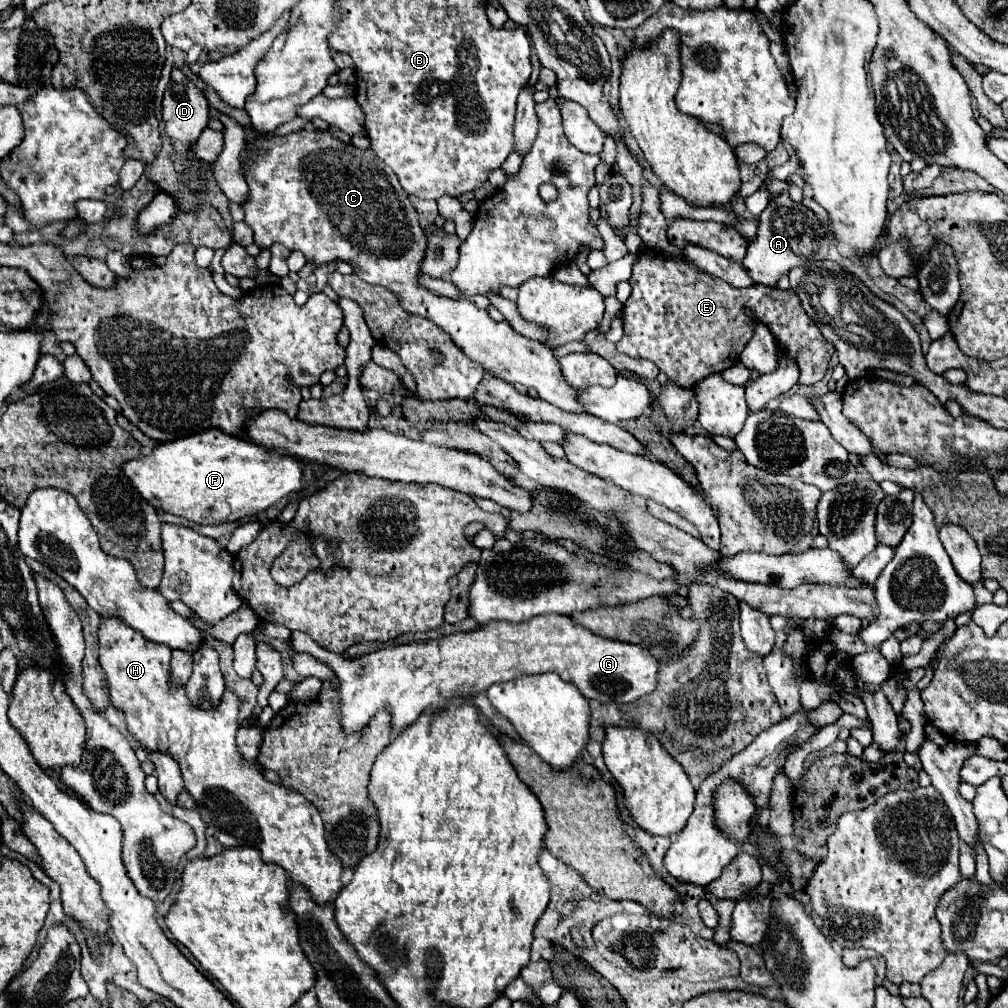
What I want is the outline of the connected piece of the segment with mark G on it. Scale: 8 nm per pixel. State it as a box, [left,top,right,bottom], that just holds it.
[292,614,658,734]

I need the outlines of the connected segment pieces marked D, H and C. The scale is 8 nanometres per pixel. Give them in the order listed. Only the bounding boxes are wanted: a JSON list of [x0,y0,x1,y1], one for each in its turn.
[[162,70,210,154],[98,616,344,906],[244,130,586,412]]

